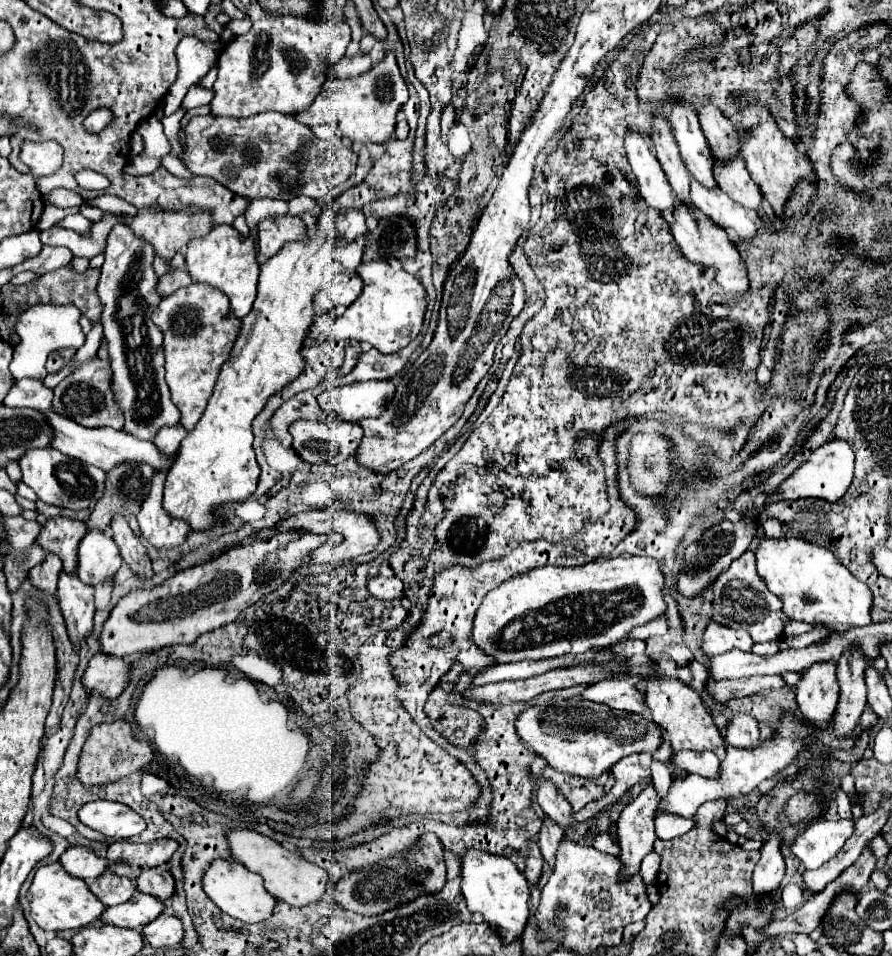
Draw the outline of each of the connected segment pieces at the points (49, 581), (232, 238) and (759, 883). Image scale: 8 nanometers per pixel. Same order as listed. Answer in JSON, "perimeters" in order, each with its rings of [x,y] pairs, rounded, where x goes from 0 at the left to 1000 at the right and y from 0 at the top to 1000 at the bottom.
{"perimeters":[[[[55,577],[46,590],[41,590],[39,594],[33,596],[33,605],[44,617],[48,617],[53,621],[62,621],[64,605],[66,605],[68,594],[71,594],[68,586],[62,579]]],[[[241,234],[234,245],[225,249],[216,249],[210,255],[207,272],[210,272],[210,285],[219,295],[237,297],[239,301],[246,301],[257,310],[259,324],[266,333],[272,333],[281,326],[288,305],[288,293],[290,293],[288,262],[286,262],[286,251],[281,247],[268,245],[257,234]]],[[[862,874],[853,887],[853,897],[844,912],[844,933],[846,935],[867,935],[880,914],[880,902],[873,891],[873,874]]]]}

